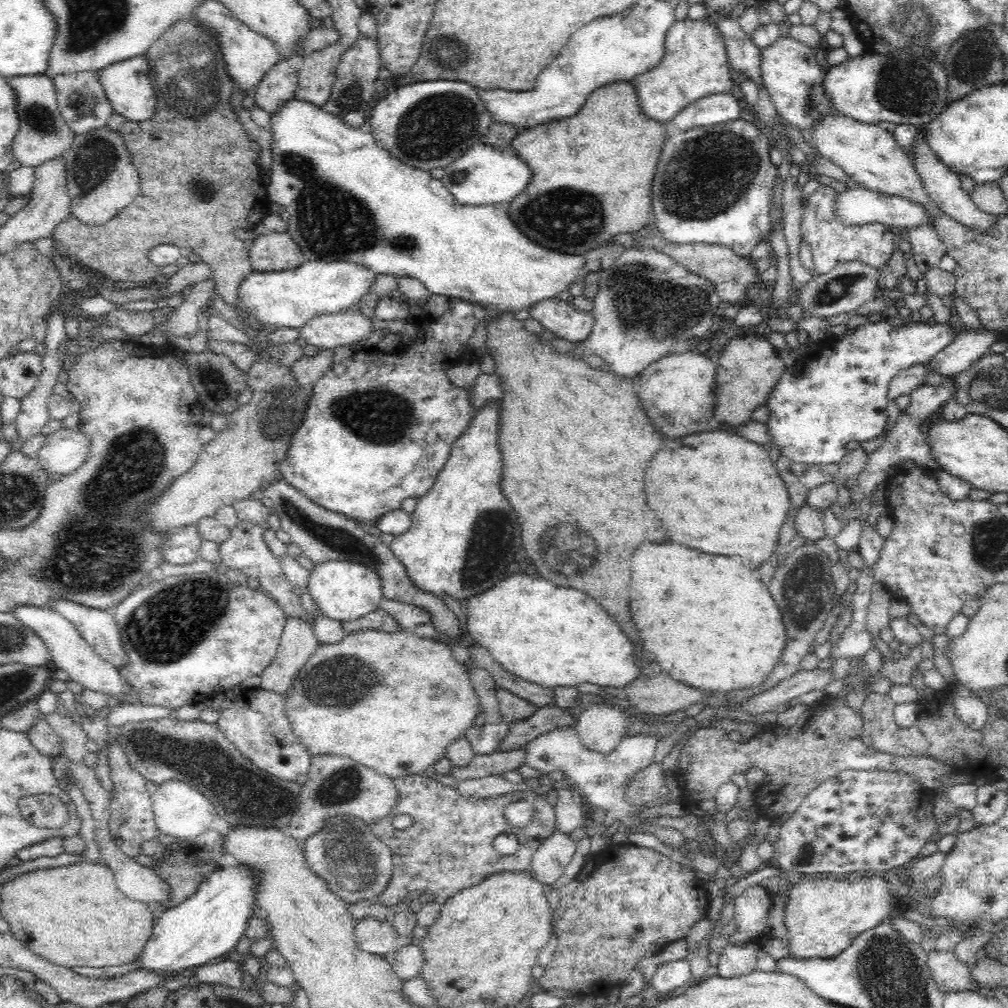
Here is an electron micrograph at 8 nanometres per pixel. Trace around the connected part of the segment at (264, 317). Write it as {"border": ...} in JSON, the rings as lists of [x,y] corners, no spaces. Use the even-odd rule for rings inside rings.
{"border":[[[304,261],[290,270],[252,272],[238,290],[243,315],[252,315],[260,325],[300,329],[312,318],[354,310],[360,300],[371,292],[377,274],[368,267],[346,261]]]}

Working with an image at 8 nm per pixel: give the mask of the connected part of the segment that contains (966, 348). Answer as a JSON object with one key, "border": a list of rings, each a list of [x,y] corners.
{"border":[[[984,326],[982,331],[975,332],[968,332],[963,328],[949,346],[946,346],[946,348],[938,352],[930,362],[925,364],[926,373],[935,372],[945,378],[952,378],[956,374],[966,370],[967,367],[973,366],[984,354],[990,353],[989,348],[992,344],[1000,341],[1002,341],[1002,339],[998,337],[998,333],[986,331]]]}

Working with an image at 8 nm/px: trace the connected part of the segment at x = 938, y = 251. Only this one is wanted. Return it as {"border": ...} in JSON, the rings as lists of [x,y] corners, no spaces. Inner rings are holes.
{"border":[[[932,226],[906,227],[906,239],[912,246],[917,269],[926,273],[939,266],[940,259],[947,254],[947,248]]]}

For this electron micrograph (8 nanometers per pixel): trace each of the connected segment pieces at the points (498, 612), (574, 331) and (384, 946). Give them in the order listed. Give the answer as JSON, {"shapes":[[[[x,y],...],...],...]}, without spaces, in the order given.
{"shapes":[[[[516,574],[492,590],[466,598],[468,634],[479,646],[484,647],[492,658],[510,674],[534,682],[544,688],[556,686],[578,687],[584,682],[624,688],[640,676],[640,663],[634,657],[632,642],[612,622],[612,618],[584,592],[570,588],[556,588],[542,578],[532,580],[526,574]]],[[[557,298],[538,302],[528,312],[542,325],[545,336],[564,338],[568,342],[586,340],[594,325],[590,313],[577,312],[571,303]]],[[[363,918],[355,924],[355,941],[358,948],[370,954],[383,956],[397,951],[399,934],[392,922],[379,922],[374,918]]]]}

